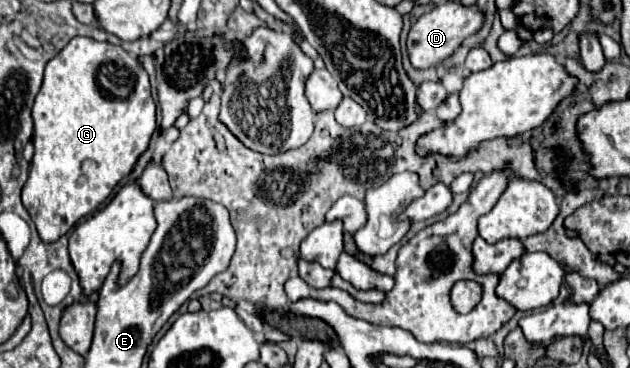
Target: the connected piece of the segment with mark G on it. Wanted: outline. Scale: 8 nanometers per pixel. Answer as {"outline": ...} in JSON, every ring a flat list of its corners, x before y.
{"outline":[[75,36,75,38,47,64,41,92,37,94,37,98,34,100,32,118,34,124,32,142,35,152,31,160,31,166,29,166,29,178,27,178,25,186,23,186,23,206,27,208,31,220,35,222,35,228,39,230,41,240,43,240,43,242,57,242,57,238,61,238,63,234,67,234,81,216,91,214,99,204,103,204,103,202,111,196,113,188,121,182,121,178,125,178,127,174,133,172,139,156,147,150,149,140,151,140,151,134,155,132,155,102,153,102,153,98,151,98,151,88,149,88,147,72,145,72,145,68,141,66,141,62,139,62,137,58,133,58,129,52,125,52,121,46,113,46,113,44,109,44,109,42,97,42,97,40,93,40,93,38]]}

